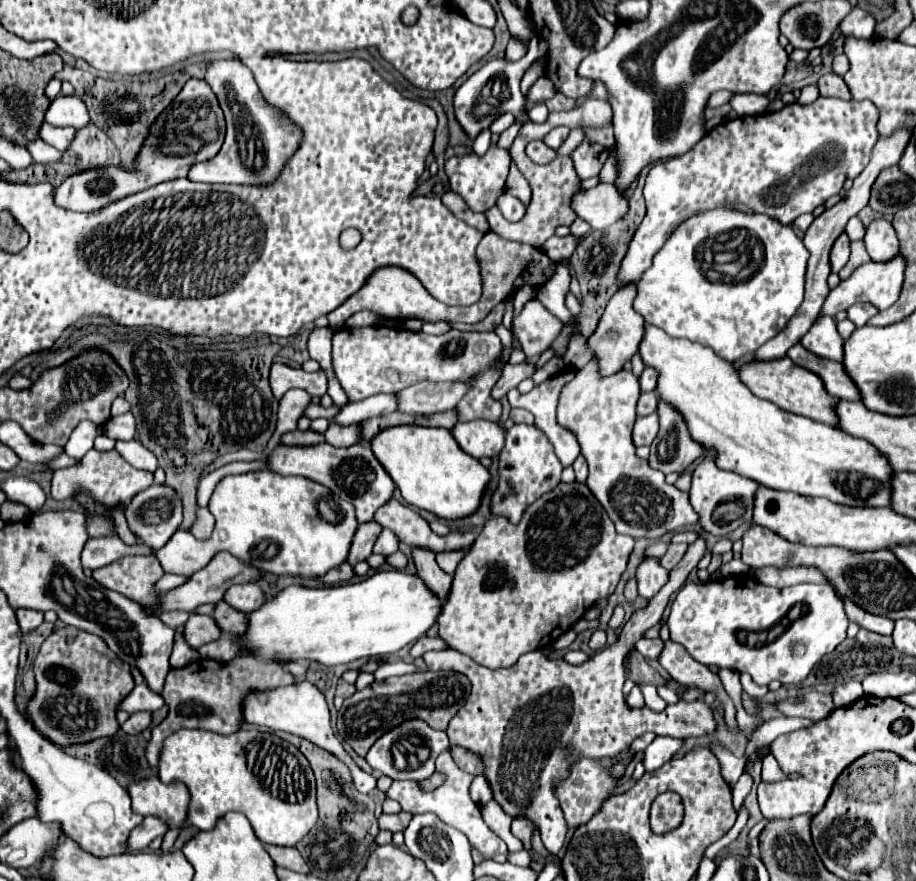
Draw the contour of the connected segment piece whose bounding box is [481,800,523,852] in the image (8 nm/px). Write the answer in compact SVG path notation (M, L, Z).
M495 800L487 802L487 804L481 808L481 816L483 816L485 824L487 824L501 840L505 840L505 844L509 846L509 850L517 852L517 850L523 848L521 840L517 840L517 838L511 834L511 818L501 810L501 806L499 806Z

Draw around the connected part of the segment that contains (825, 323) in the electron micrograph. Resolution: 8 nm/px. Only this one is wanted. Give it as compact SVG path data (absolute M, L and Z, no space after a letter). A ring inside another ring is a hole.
M831 316L817 318L815 324L811 326L811 330L801 338L801 344L809 352L813 352L813 354L817 354L821 358L841 362L843 338L839 336L839 332L835 328L835 320Z

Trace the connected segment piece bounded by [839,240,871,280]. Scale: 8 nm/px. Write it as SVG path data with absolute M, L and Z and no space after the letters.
M863 240L851 242L851 258L849 258L849 262L845 264L845 268L841 268L839 278L845 280L857 266L861 266L861 264L865 264L865 262L869 262L869 260L871 260L871 258L869 258L869 254L867 254L867 250L865 250Z

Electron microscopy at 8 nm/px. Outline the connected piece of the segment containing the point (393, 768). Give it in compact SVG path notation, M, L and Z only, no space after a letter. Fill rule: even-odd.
M409 720L387 732L387 736L381 736L381 740L373 744L365 760L377 776L383 774L391 780L425 780L425 776L435 772L435 758L447 748L449 740L443 730L433 730L423 720Z

